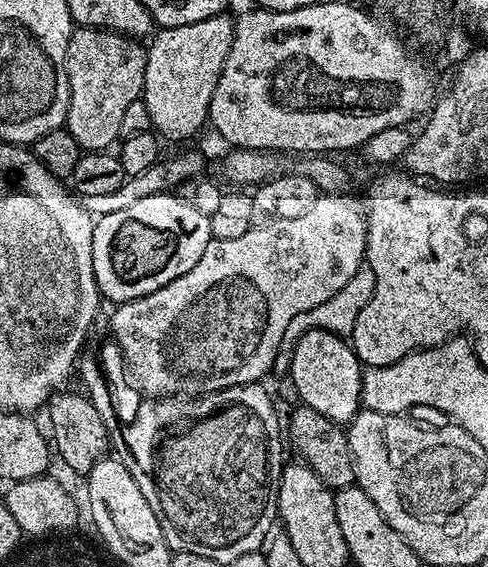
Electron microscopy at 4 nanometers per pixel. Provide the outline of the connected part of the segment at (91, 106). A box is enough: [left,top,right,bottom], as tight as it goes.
[64,26,147,152]

